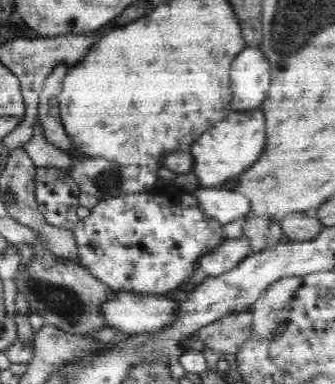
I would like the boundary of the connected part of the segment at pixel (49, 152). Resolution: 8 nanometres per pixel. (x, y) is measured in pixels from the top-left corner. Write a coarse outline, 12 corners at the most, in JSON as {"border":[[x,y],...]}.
{"border":[[40,122],[23,149],[36,166],[52,166],[71,174],[67,151],[53,146]]}

